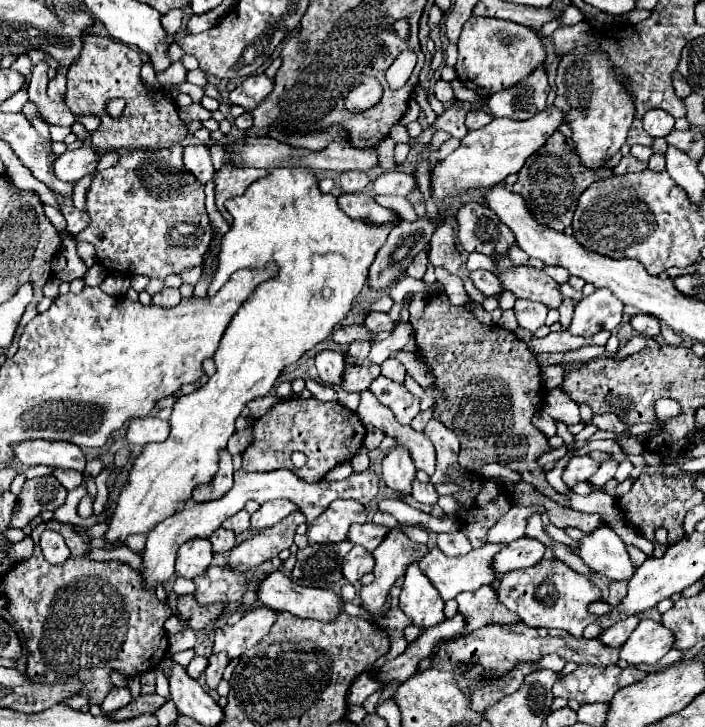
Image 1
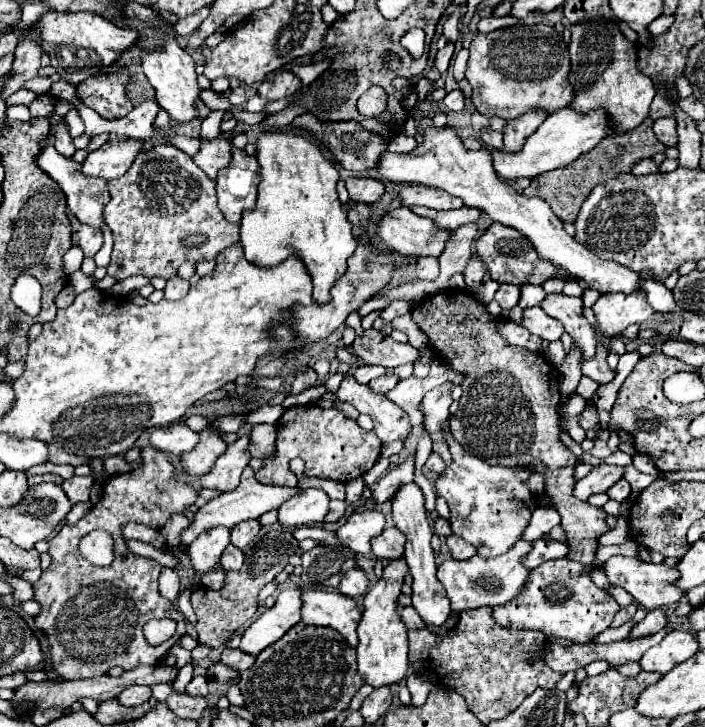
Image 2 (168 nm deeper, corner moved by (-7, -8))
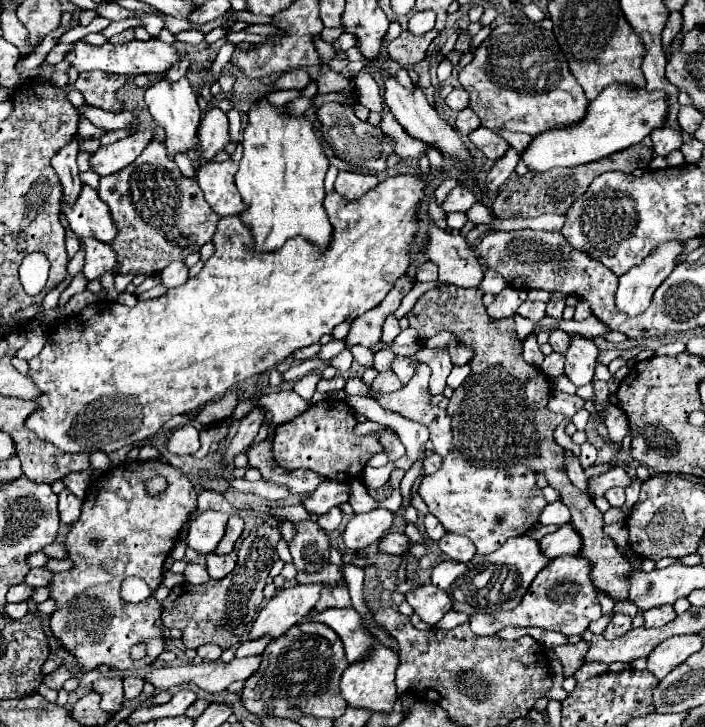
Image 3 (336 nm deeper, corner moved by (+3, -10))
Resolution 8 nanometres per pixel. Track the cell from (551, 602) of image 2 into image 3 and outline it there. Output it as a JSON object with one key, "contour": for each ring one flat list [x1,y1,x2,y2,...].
{"contour":[[579,554,553,558,533,580,529,592,523,596,521,604,509,612,499,614,473,614,471,630,477,636,493,636,505,626,539,626,545,630,563,632,565,636,583,636,587,626,601,616,601,606,597,600,597,588,589,578,589,562]]}

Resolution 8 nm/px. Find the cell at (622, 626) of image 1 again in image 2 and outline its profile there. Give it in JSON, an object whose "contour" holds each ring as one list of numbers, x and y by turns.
{"contour":[[657,608,657,610,649,610,649,614,633,628,631,638,651,636,651,634,663,630,663,628,667,626,667,622,669,622,669,618,667,618,667,614,665,614,663,610,659,610,659,608]]}

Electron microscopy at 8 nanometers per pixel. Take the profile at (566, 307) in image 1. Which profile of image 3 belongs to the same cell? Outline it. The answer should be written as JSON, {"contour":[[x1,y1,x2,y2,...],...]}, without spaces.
{"contour":[[565,448,563,450,563,458,565,458,568,478,573,482,573,485,587,494,588,477,584,474,579,460,577,460,577,456,571,450]]}

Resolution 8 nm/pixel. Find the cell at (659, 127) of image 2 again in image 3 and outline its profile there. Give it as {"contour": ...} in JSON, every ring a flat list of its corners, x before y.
{"contour":[[657,128,651,132,651,140,653,140,653,150,659,154,659,156,665,156,673,150,679,150,681,148,681,136,677,130,673,128]]}

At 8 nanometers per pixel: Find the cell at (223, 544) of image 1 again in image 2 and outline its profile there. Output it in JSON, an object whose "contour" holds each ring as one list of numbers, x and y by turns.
{"contour":[[227,546,225,548,225,552,223,552,223,556,221,556,221,566,223,566,223,570,239,570,241,566,243,566,243,552,239,550,239,548,235,548,235,546]]}

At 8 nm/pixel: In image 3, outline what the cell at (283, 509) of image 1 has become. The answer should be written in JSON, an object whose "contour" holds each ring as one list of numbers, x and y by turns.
{"contour":[[323,480,317,488,317,492,311,492,305,496,303,506,309,514,323,516,327,514,333,506,339,506,349,500,349,484,337,482,337,480]]}

